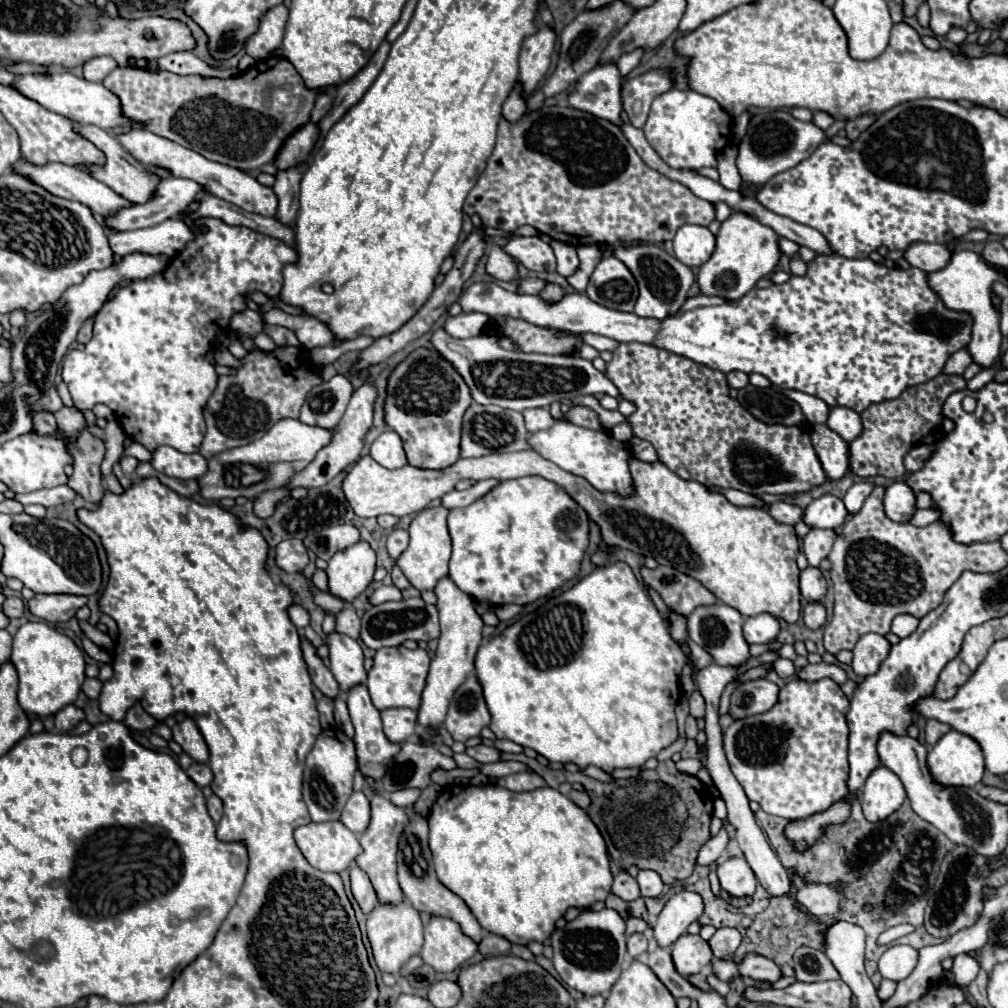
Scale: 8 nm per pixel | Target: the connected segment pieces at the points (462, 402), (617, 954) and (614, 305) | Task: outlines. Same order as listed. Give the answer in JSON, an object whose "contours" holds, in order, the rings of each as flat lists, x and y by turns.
{"contours":[[[434,349,412,351,390,375,386,397,386,423,402,437,408,463,418,469,446,469,460,459,462,415,472,397,464,379,436,357]],[[602,909,598,913,584,911,580,917,570,921,564,929,552,933,552,949,554,949,554,967,568,987,580,991,582,995,604,995,616,983,622,971,622,963,626,959,626,935,624,935,624,919,612,911]],[[608,255,596,265,586,295,608,309,632,313,638,299,638,283,620,259]]]}

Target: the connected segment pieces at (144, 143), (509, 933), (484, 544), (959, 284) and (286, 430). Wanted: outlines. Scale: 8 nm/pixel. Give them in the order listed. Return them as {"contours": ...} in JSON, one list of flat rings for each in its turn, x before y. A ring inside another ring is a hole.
{"contours":[[[132,129,126,135,118,137,120,143,142,163,142,165,158,165,158,167,166,167,172,171,174,177,184,177,184,179,192,179,198,185,202,185,202,189,210,195,216,195,228,203,238,205,244,211,250,213,258,213,258,215,266,215,266,217,274,217,276,209,278,209,278,197,272,191,272,187,266,187,262,183,258,183,256,177,228,167,228,165,220,165,216,161,208,161,206,157,202,157,196,151,184,149,182,145,176,145,174,141,168,141,164,137,156,137,154,133,148,133,144,129]],[[452,785,446,787,432,805,428,823,438,879,464,899,482,929,500,935,510,943,542,943,554,931,554,923,570,907,588,907,610,895,614,875,610,871,604,839,586,811,552,787,512,793,498,785]],[[536,475,502,481,472,505,452,509,448,515,448,529,452,537,450,579,476,601,488,599,494,605,528,605,562,587,580,571,588,547,586,511,564,489,560,489,560,485]],[[954,251,948,265,944,269,928,273,928,287,938,295,938,299,952,311,968,313,972,317,972,341,968,351,974,363,982,367,990,367,1000,355,1000,311,992,301,992,285,998,281,996,269,988,267,988,263,974,251]],[[298,419,278,421,264,437,240,447,218,453,208,461,208,473,200,477,200,495,204,499,224,499,224,497,246,497,254,499,264,491,284,487,292,477,304,471,316,457,316,453,326,447,334,437,334,429,312,427]]]}

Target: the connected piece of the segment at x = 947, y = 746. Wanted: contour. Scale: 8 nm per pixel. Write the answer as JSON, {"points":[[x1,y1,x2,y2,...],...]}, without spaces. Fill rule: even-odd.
{"points":[[948,731,926,757,932,779,942,787,974,787,984,775,980,745,962,733]]}

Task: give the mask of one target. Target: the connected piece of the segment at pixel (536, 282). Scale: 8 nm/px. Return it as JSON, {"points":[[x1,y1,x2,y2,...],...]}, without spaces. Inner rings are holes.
{"points":[[532,277,532,279,522,279,518,283,518,293,528,293,528,295,538,295,544,287,548,285,548,281]]}

